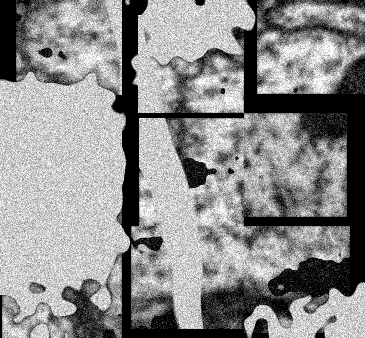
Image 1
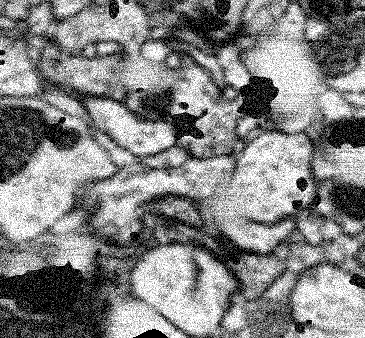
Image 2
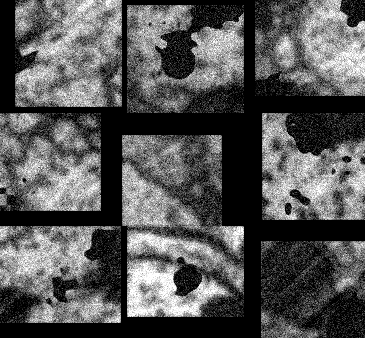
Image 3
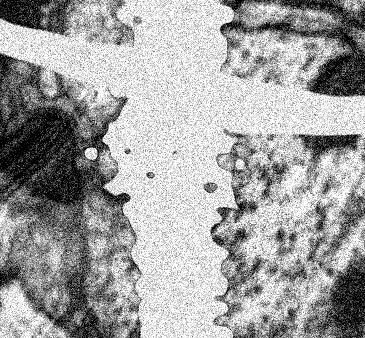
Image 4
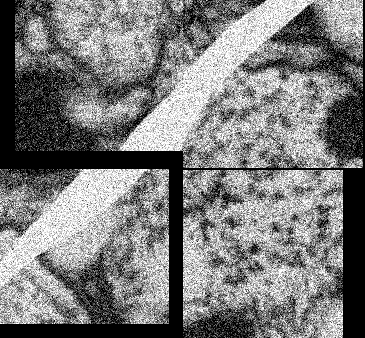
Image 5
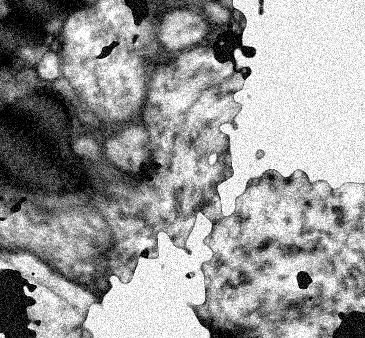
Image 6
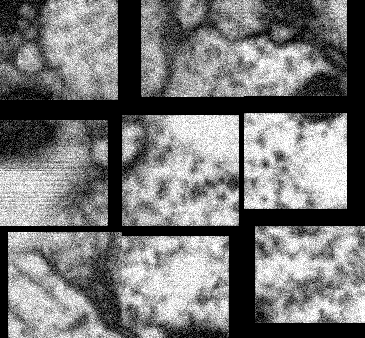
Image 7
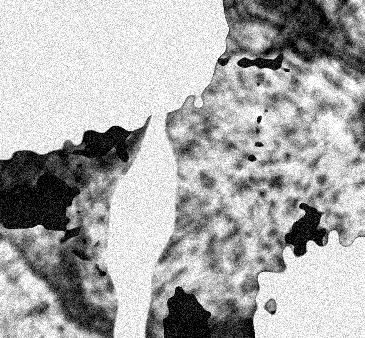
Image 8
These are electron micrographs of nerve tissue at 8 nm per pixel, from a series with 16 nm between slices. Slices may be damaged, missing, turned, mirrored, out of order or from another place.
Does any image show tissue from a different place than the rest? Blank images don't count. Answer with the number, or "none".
2

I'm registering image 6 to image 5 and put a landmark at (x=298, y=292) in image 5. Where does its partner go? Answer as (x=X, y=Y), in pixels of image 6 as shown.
(x=325, y=276)

